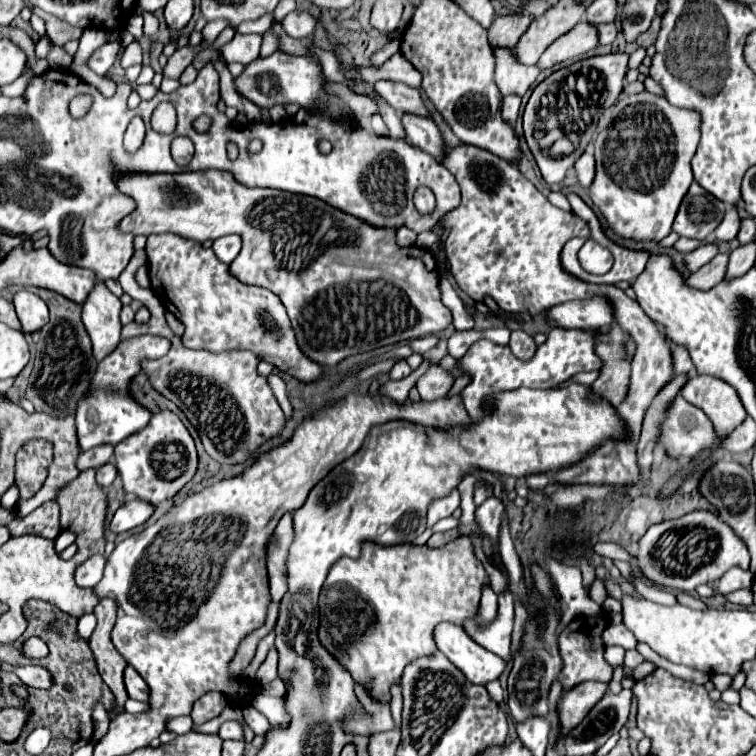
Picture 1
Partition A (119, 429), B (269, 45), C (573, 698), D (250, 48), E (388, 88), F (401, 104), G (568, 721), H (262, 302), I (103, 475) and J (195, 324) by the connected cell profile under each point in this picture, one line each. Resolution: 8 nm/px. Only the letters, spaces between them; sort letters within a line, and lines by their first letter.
A
B
C G
D
E F
H J
I

